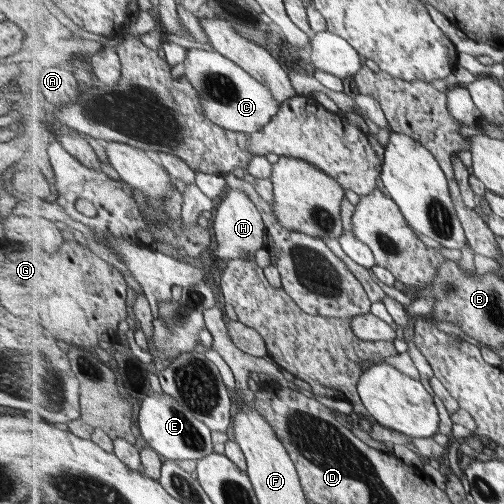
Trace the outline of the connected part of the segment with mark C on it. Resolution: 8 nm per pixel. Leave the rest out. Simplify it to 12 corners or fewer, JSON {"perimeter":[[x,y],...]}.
{"perimeter":[[187,50],[185,77],[224,129],[259,132],[273,91],[219,51]]}

